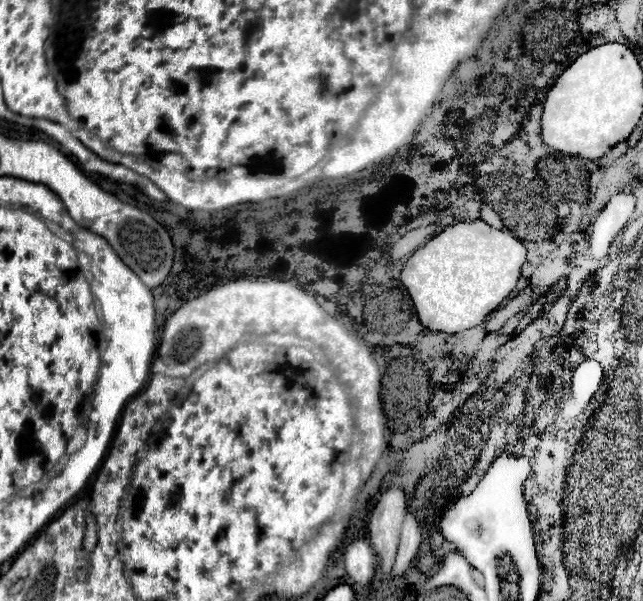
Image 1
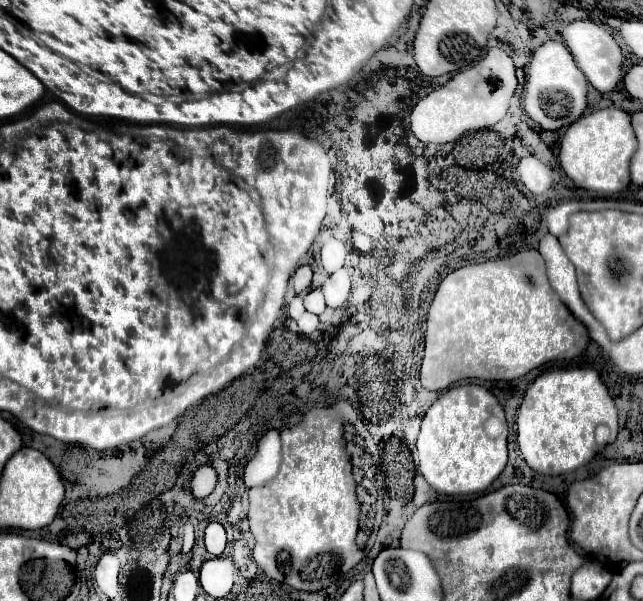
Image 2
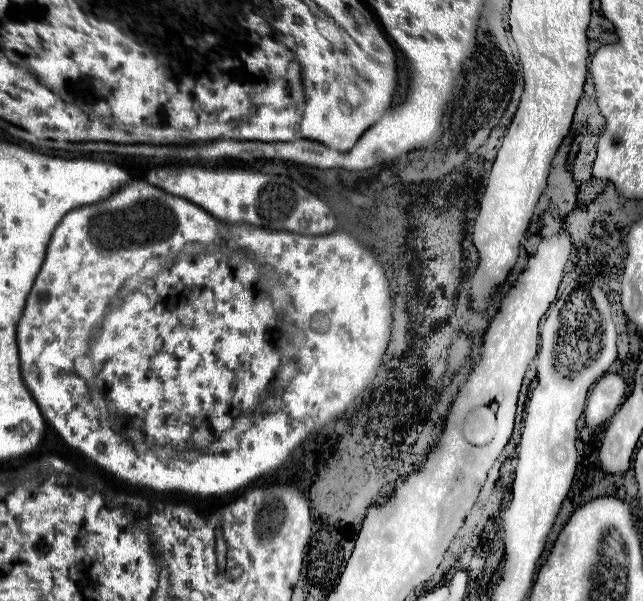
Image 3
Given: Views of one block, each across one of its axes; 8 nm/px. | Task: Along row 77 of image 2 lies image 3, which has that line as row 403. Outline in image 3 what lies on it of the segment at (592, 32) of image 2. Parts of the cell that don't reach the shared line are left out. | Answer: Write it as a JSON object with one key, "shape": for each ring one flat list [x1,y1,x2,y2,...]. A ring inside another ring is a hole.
{"shape":[[604,374,590,388,584,406,586,426,594,428,608,422,626,400,626,382,620,374]]}

